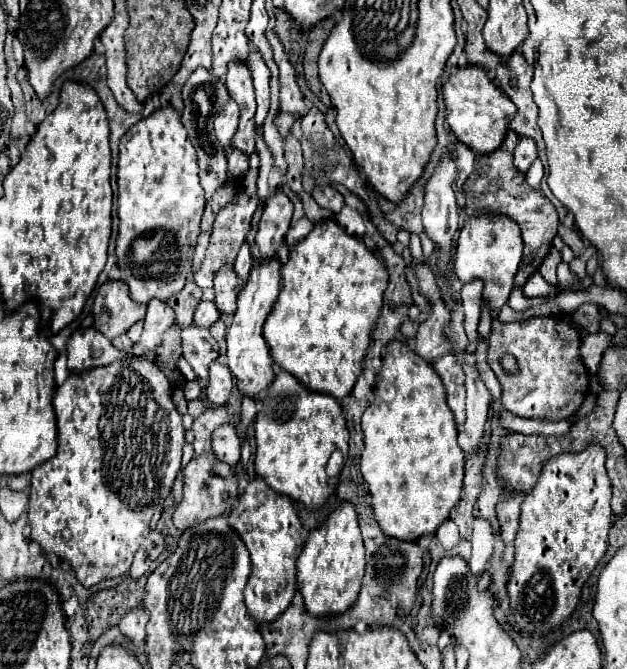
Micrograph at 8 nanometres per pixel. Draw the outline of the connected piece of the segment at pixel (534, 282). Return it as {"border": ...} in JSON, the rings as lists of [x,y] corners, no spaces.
{"border":[[[539,271],[523,285],[523,293],[527,297],[543,297],[543,295],[549,295],[553,291],[555,291],[555,285],[547,283]]]}

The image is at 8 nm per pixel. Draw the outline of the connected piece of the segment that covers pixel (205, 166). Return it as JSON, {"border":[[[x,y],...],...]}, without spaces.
{"border":[[[197,67],[191,77],[187,79],[187,83],[183,85],[183,125],[189,133],[189,139],[193,143],[193,147],[197,149],[197,157],[199,157],[199,167],[201,167],[201,187],[205,191],[205,199],[209,201],[213,197],[213,193],[225,183],[225,173],[227,173],[227,155],[221,149],[221,145],[215,139],[213,133],[213,121],[217,117],[217,111],[229,101],[225,83],[221,83],[209,69],[205,67]]]}

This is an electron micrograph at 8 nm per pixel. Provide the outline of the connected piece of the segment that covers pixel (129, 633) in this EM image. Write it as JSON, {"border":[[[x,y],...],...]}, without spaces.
{"border":[[[137,607],[135,611],[129,611],[125,615],[125,619],[119,621],[117,627],[135,647],[143,647],[145,645],[145,625],[147,625],[145,611],[141,607]]]}

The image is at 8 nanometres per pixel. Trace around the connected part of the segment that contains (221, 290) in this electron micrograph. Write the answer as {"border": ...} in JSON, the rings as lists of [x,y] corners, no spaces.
{"border":[[[225,265],[215,275],[215,305],[221,313],[235,313],[235,299],[241,291],[241,279],[233,265]]]}

